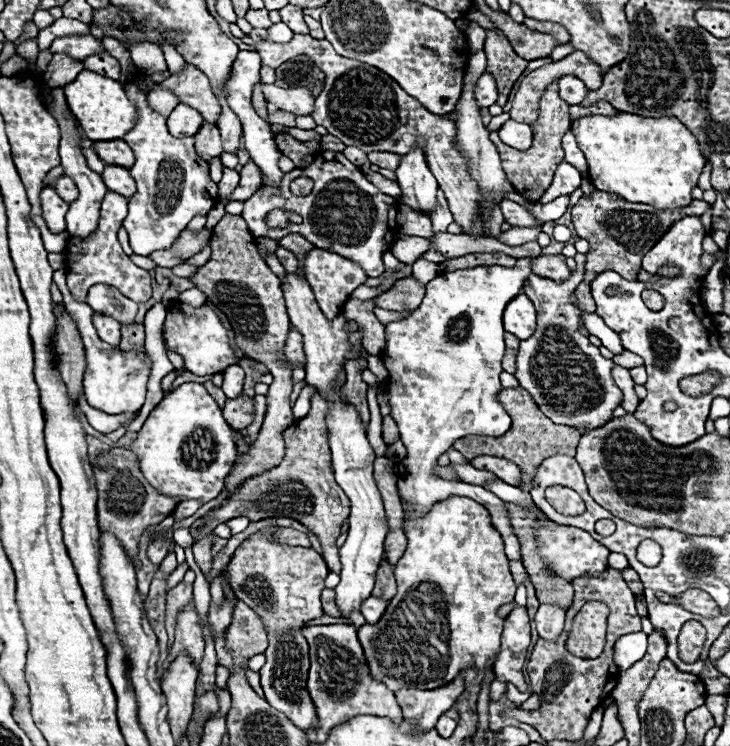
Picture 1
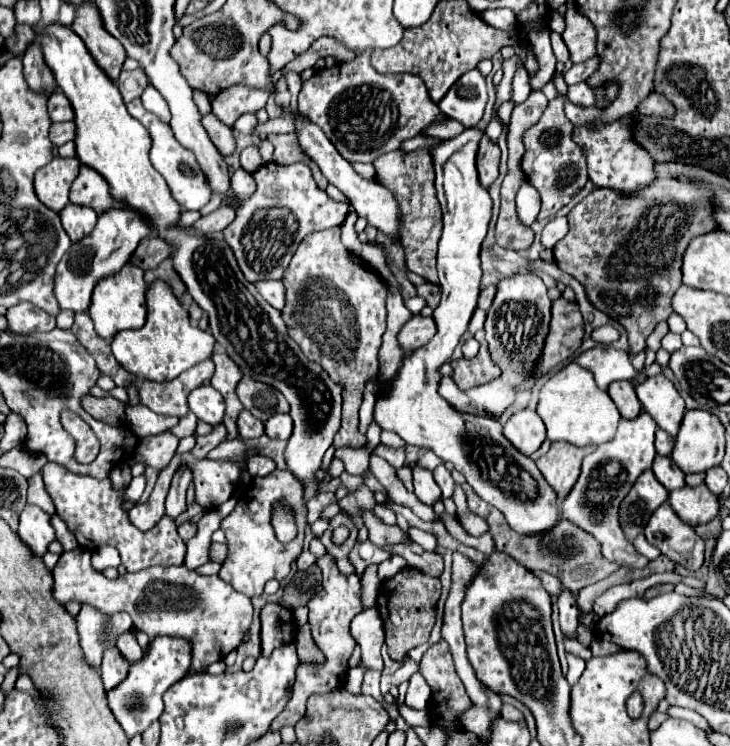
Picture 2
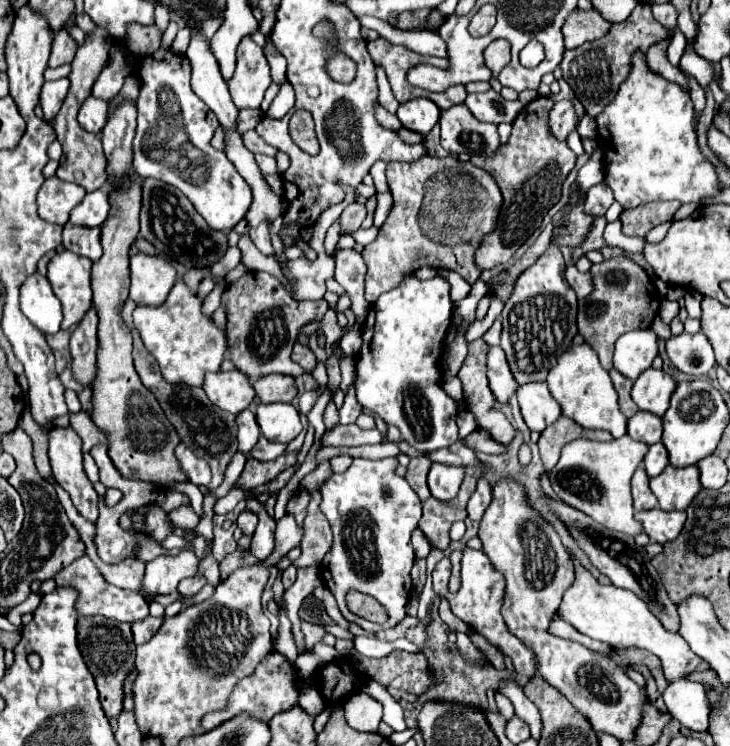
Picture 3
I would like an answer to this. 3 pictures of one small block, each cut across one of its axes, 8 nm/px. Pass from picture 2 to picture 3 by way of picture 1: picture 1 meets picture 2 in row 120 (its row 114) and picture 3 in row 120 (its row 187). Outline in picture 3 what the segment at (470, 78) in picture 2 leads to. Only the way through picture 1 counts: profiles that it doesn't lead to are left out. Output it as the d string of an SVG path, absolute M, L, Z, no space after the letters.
M492 88L482 94L468 94L464 104L480 122L488 122L488 124L512 122L522 110L520 100L504 100L500 92Z

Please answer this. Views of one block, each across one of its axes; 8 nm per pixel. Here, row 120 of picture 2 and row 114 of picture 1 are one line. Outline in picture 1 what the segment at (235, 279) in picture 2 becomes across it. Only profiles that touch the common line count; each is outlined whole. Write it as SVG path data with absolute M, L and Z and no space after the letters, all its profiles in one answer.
M86 70L86 74L80 74L74 82L64 86L64 94L66 94L68 108L80 120L86 136L92 138L94 142L96 140L118 140L118 138L124 138L132 130L136 120L138 120L138 108L126 96L122 84L112 80L112 78L100 76L96 72Z

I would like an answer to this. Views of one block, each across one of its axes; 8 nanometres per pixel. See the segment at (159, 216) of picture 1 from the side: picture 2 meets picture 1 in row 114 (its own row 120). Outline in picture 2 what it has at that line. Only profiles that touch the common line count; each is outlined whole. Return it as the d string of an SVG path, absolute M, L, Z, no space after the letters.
M134 98L134 100L128 102L126 106L128 106L128 112L130 112L138 122L142 122L142 124L148 128L148 132L150 132L150 136L152 136L150 162L152 162L152 166L164 176L164 180L168 182L168 188L170 188L174 200L176 200L182 208L186 208L186 210L200 210L200 208L210 200L212 190L210 190L210 186L208 186L206 174L202 172L202 168L200 168L198 162L196 162L194 152L190 152L190 150L186 150L182 144L178 144L178 140L174 140L174 136L172 136L172 132L170 132L170 126L168 126L166 122L162 122L158 116L150 114L148 110L144 110L140 98Z

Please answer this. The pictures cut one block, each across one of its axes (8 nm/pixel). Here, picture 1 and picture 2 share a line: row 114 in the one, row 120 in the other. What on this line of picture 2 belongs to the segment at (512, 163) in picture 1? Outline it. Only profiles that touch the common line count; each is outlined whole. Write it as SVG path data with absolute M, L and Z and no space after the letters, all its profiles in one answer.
M562 74L554 76L554 84L556 84L556 90L558 90L558 98L548 102L548 108L544 110L538 124L528 128L522 136L526 152L524 152L520 168L526 176L526 180L542 196L542 210L540 210L538 220L554 216L588 182L586 160L582 160L582 148L578 148L578 144L574 144L574 140L572 140L574 124L564 116L564 100L566 100L564 94L568 90L568 84L564 82Z

